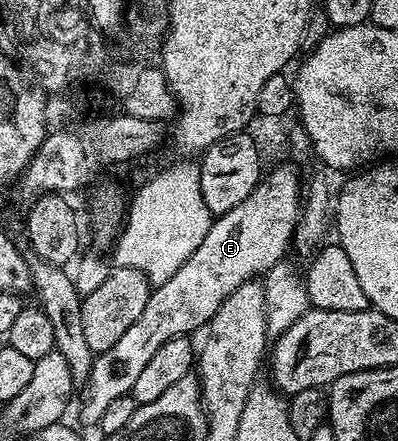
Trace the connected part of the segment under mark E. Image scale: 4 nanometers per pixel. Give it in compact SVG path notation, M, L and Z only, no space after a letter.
M277 167L266 174L257 187L247 197L247 201L239 201L231 213L216 216L209 224L207 237L203 237L199 249L187 257L183 265L167 281L156 284L149 292L147 305L143 305L143 313L139 313L139 321L111 345L111 349L100 352L91 365L91 373L84 380L86 399L81 403L81 419L85 423L100 424L103 412L119 397L130 394L139 378L139 372L145 368L147 361L155 357L155 353L162 345L167 345L175 337L192 336L192 331L200 332L219 313L219 305L239 289L239 285L252 283L258 277L264 276L277 263L286 258L285 250L293 243L293 231L297 228L297 218L301 215L303 206L303 183L297 180L297 175L289 167Z

